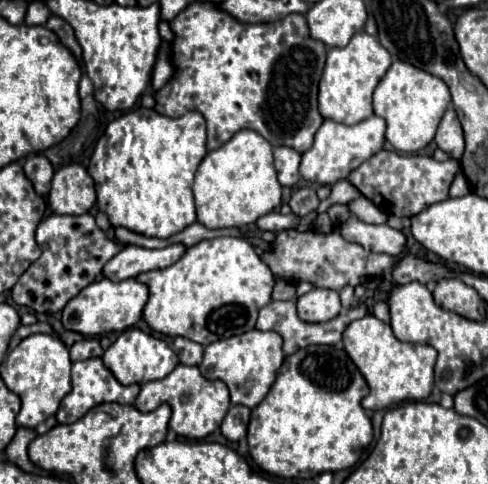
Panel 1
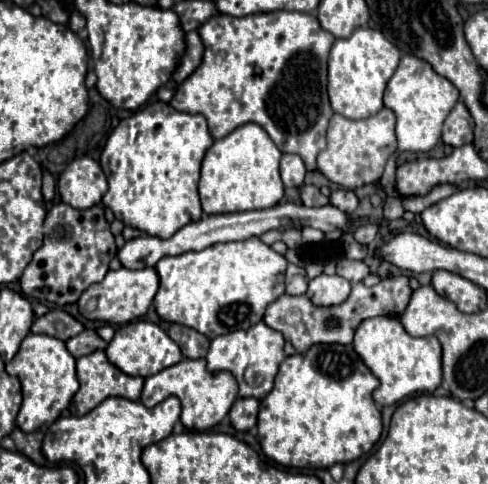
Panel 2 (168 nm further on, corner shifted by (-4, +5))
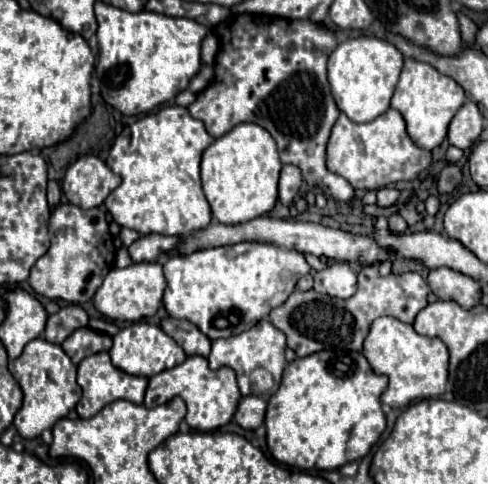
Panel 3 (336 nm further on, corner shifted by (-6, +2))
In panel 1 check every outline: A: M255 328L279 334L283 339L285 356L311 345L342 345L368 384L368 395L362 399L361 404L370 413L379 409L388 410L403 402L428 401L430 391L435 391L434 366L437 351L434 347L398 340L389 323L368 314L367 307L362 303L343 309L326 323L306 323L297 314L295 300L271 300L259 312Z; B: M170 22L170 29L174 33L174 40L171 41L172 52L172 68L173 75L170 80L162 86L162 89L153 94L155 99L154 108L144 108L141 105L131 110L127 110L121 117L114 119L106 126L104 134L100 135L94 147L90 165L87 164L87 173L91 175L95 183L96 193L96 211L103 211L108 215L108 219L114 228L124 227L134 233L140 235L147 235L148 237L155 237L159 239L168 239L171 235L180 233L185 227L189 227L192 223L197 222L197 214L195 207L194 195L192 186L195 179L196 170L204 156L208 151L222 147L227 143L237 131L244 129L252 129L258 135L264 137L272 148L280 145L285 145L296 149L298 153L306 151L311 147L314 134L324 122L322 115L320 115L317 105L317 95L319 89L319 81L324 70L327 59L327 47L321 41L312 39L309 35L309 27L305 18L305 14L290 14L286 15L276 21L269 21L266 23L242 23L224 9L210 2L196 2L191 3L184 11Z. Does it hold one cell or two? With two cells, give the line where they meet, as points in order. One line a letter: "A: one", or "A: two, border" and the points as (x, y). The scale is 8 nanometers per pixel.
A: two, border (367, 314), (355, 318), (345, 327), (341, 334), (340, 344)
B: two, border (154, 108), (156, 112), (171, 117), (196, 110), (205, 121), (208, 150)

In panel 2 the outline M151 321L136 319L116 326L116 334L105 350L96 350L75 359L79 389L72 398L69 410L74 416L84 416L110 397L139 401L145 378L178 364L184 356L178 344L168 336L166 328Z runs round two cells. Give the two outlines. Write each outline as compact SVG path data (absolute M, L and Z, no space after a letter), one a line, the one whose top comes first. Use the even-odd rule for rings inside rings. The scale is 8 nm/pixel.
M136 319L136 321L116 326L116 334L105 349L108 361L124 374L141 376L141 378L148 378L164 368L178 364L184 358L182 351L178 344L168 336L166 328L164 326L160 328L158 324L154 324L155 321L154 319L151 321Z
M96 350L92 354L87 354L83 358L75 359L76 372L78 377L79 389L72 398L69 410L74 416L84 416L94 410L96 406L110 397L128 398L128 400L139 401L145 378L141 376L128 376L122 370L108 361L105 350Z

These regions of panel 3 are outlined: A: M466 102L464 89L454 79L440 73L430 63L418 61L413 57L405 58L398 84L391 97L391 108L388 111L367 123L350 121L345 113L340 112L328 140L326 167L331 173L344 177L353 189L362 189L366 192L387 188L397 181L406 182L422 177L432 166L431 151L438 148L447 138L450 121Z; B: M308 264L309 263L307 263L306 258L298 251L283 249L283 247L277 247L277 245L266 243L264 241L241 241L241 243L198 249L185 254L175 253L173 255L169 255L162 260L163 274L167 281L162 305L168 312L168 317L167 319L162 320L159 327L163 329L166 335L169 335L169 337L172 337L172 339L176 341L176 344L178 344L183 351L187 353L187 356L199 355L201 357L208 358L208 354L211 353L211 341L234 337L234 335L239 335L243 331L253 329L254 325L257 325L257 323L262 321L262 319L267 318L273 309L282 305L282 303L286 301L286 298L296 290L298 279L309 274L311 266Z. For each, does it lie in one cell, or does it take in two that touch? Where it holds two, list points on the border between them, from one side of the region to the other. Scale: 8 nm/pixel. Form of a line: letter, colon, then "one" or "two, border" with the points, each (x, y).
A: two, border (391, 108), (393, 107), (401, 115), (407, 135), (418, 146), (430, 152)
B: two, border (168, 316), (193, 322), (211, 340)

